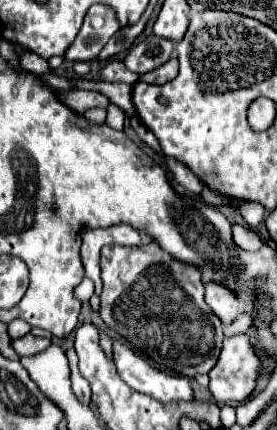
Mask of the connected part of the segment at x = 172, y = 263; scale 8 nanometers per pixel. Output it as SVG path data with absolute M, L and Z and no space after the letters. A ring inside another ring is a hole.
M156 242L136 248L104 246L100 278L100 318L110 330L148 354L156 368L194 378L196 374L208 374L216 366L224 340L222 322L204 302L198 266L176 260Z

